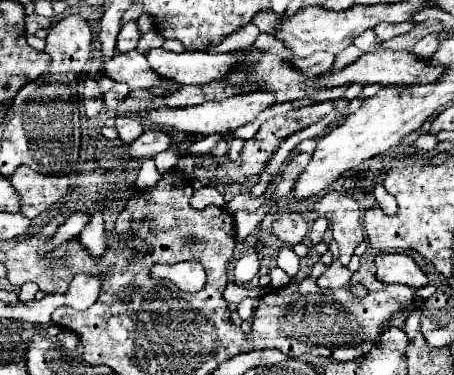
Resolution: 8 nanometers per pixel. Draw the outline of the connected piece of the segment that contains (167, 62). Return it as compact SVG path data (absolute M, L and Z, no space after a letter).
M153 48L147 54L151 68L167 80L179 84L209 84L223 78L231 64L237 62L233 54L205 54L205 52L185 50L181 53L167 52L163 48Z

